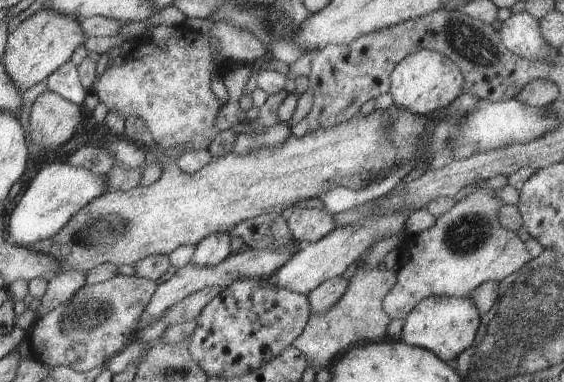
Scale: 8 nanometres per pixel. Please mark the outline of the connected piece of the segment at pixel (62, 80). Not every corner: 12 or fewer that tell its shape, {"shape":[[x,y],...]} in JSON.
{"shape":[[71,60],[47,77],[49,90],[78,105],[89,90]]}

